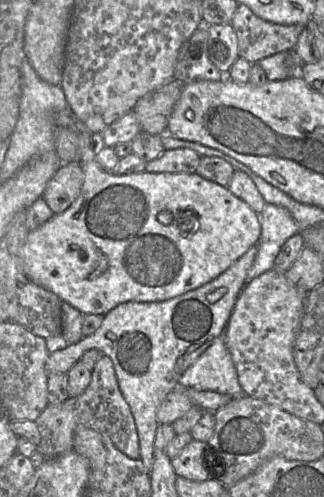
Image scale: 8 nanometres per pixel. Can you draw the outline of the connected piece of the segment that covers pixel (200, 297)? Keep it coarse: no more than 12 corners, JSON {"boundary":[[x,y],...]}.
{"boundary":[[257,255],[174,298],[129,301],[49,354],[113,362],[150,472],[157,410],[224,334]]}

